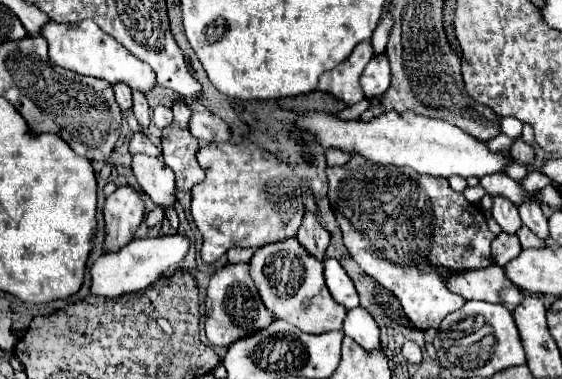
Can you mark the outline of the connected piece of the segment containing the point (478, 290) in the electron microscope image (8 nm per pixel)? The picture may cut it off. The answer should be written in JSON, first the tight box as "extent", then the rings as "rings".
{"extent":[436,264,524,310],"rings":[[[498,264],[488,266],[486,270],[466,270],[466,272],[450,272],[444,266],[436,266],[438,274],[444,278],[446,288],[464,300],[484,300],[504,304],[508,310],[514,310],[524,294],[512,284],[506,282],[502,268]]]}

